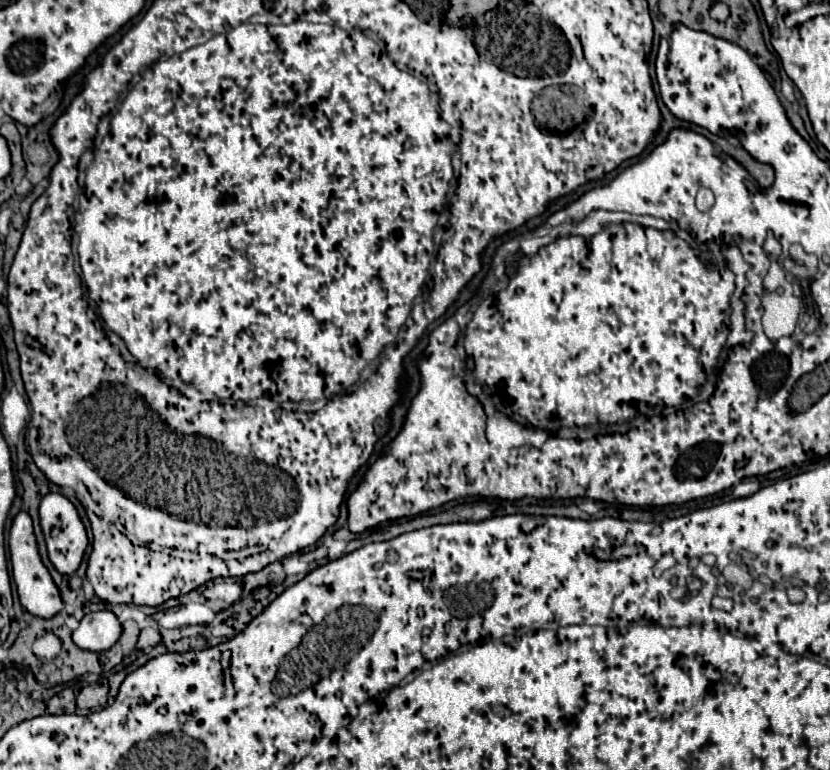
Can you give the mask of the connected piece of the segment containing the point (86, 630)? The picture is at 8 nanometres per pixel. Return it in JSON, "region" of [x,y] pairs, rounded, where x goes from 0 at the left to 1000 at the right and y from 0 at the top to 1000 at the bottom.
{"region":[[[131,792],[107,795],[100,800],[95,816],[88,821],[88,834],[110,847],[131,844],[146,826],[146,810]]]}

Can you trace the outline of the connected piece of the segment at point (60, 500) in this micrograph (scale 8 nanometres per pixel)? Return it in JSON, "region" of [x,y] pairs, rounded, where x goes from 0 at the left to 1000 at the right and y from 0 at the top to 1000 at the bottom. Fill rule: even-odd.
{"region":[[[57,642],[49,649],[49,657],[47,657],[47,673],[49,673],[49,688],[54,694],[61,732],[73,745],[88,745],[95,738],[95,732],[100,727],[100,719],[102,719],[102,712],[107,706],[102,683],[98,678],[90,657],[73,642]]]}

